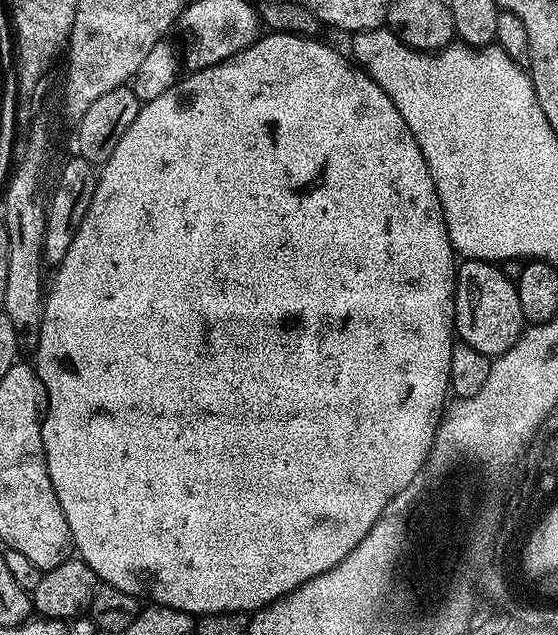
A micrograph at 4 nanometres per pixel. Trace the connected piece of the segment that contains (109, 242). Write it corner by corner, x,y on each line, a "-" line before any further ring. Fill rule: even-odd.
268,32
268,33
265,33
265,34
264,34
264,35
263,35
263,36
261,36
261,37
259,37
259,38
257,38
257,39
256,39
256,42
255,42
255,43
254,43
254,45
253,45
253,46
247,46
247,48
245,48
245,49
244,49
244,50
243,50
243,51
242,51
242,52
238,52
238,53
237,53
237,54
235,54
235,55
234,55
234,56
230,56
230,57
229,57
229,58
227,58
227,59
226,59
226,60
222,60
222,61
221,61
221,62
219,62
219,63
218,63
218,64
214,64
214,65
213,65
213,66
207,66
207,67
206,67
206,68
202,68
202,69
201,69
201,70
193,70
193,71
191,71
191,73
189,73
189,74
188,74
188,75
187,75
187,76
188,76
188,77
189,77
189,78
184,78
184,77
181,77
181,78
180,78
180,79
179,79
179,80
178,80
178,81
176,81
176,82
175,82
175,83
174,83
174,85
173,85
173,86
171,86
171,87
170,87
170,88
166,88
166,92
162,92
162,96
158,96
158,97
156,97
156,98
155,98
155,100
150,100
150,101
149,101
149,102
146,102
146,103
143,103
143,105
141,105
141,107
140,107
140,111
139,111
139,112
138,112
138,116
134,116
134,124
130,124
130,128
126,128
126,132
122,132
122,140
118,140
118,144
117,144
117,145
116,145
116,147
115,147
115,148
114,148
114,152
110,152
110,156
109,156
109,157
108,157
108,159
106,159
106,161
105,161
105,162
104,162
104,163
102,163
102,165
101,165
101,166
100,166
100,167
99,167
99,170
98,170
98,177
97,177
97,179
96,179
96,187
95,187
95,188
94,188
94,196
93,196
93,197
92,197
92,199
91,199
91,200
90,200
90,208
89,208
89,209
88,209
88,211
87,211
87,212
86,212
86,216
82,216
82,224
78,224
78,232
74,232
74,244
70,244
70,252
66,252
66,256
65,256
65,257
64,257
64,259
62,259
62,260
61,260
61,262
60,262
60,263
59,263
59,264
58,264
58,265
57,265
57,266
56,266
56,267
55,267
55,270
56,270
56,275
54,275
54,276
53,276
53,278
52,278
52,282
51,282
51,278
50,278
50,285
49,285
49,286
48,286
48,287
47,287
47,290
46,290
46,293
45,293
45,296
44,296
44,315
43,315
43,316
42,316
42,324
41,324
41,325
40,325
40,339
39,339
39,340
38,340
38,344
37,344
37,345
36,345
36,349
35,349
35,351
34,351
34,357
36,357
36,359
34,359
34,365
35,365
35,367
36,367
36,374
37,374
37,376
38,376
38,377
39,377
39,378
40,378
40,379
41,379
41,380
42,380
42,384
43,384
43,385
44,385
44,387
45,387
45,388
46,388
46,392
47,392
47,393
48,393
48,397
47,397
47,399
46,399
46,409
45,409
45,410
44,410
44,411
43,411
43,414
42,414
42,421
41,421
41,424
40,424
40,427
41,427
41,428
42,428
42,444
43,444
43,445
44,445
44,455
45,455
45,456
46,456
46,468
47,468
47,469
48,469
48,471
49,471
49,472
50,472
50,480
51,480
51,481
52,481
52,483
53,483
53,484
54,484
54,492
55,492
55,493
56,493
56,495
57,495
57,496
58,496
58,504
62,504
62,512
66,512
66,524
70,524
70,532
71,532
71,533
72,533
72,545
73,545
73,547
74,547
74,550
75,550
75,553
76,553
76,554
77,554
77,555
78,555
78,557
79,557
79,559
80,559
80,561
81,561
81,562
85,562
85,563
86,563
86,565
88,565
88,566
89,566
89,567
90,567
90,569
92,569
92,570
93,570
93,571
94,571
94,572
95,572
95,573
96,573
96,577
97,577
97,579
99,579
99,581
100,581
100,582
101,582
101,583
103,583
103,585
106,585
106,586
113,586
113,587
114,587
114,588
118,588
118,589
119,589
119,590
121,590
121,591
122,591
122,592
126,592
126,593
127,593
127,594
133,594
133,596
134,596
134,597
136,597
136,598
139,598
139,599
141,599
141,600
147,600
147,601
148,601
148,602
149,602
149,603
152,603
152,604
155,604
155,605
158,605
158,606
165,606
165,607
166,607
166,608
174,608
174,609
175,609
175,610
181,610
181,611
182,611
182,612
186,612
186,613
187,613
187,614
190,614
190,615
193,615
193,616
203,616
203,615
206,615
206,614
217,614
217,613
218,613
218,612
255,612
255,611
258,611
258,610
261,610
261,608
262,608
262,607
263,607
263,606
270,606
270,605
272,605
272,603
274,603
274,602
277,602
277,600
279,600
279,598
281,598
281,597
282,597
282,596
286,596
286,595
287,595
287,594
289,594
289,593
290,593
290,592
294,592
294,588
298,588
298,587
299,587
299,586
301,586
301,585
302,585
302,584
306,584
306,580
310,580
310,579
311,579
311,578
313,578
313,577
314,577
314,576
322,576
322,572
330,572
330,568
334,568
334,567
335,567
335,566
336,566
336,565
337,565
337,564
338,564
338,563
340,563
340,562
341,562
341,561
342,561
342,560
346,560
346,556
350,556
350,552
354,552
354,548
358,548
358,544
362,544
362,540
363,540
363,539
364,539
364,538
366,538
366,537
368,537
368,533
369,533
369,532
370,532
370,528
374,528
374,524
375,524
375,523
376,523
376,522
377,522
377,520
379,520
379,518
380,518
380,517
381,517
381,516
383,516
383,515
384,515
384,513
386,513
386,511
387,511
387,510
388,510
388,509
389,509
389,507
391,507
391,506
392,506
392,505
393,505
393,503
395,503
395,502
396,502
396,501
397,501
397,499
399,499
399,496
400,496
400,494
401,494
401,493
402,493
402,491
403,491
403,490
405,490
405,489
407,489
407,487
408,487
408,486
410,486
410,485
411,485
411,483
412,483
412,482
414,482
414,481
417,481
417,479
419,479
419,478
420,478
420,477
421,477
421,475
420,475
420,469
421,469
421,468
422,468
422,467
423,467
423,466
424,466
424,462
425,462
425,461
426,461
426,460
427,460
427,458
428,458
428,453
429,453
429,452
430,452
430,448
431,448
431,444
432,444
432,438
433,438
433,437
434,437
434,436
435,436
435,432
436,432
436,428
437,428
437,426
436,426
436,414
437,414
437,413
438,413
438,408
439,408
439,406
441,406
441,405
442,405
442,403
443,403
443,402
444,402
444,401
445,401
445,400
446,400
446,388
447,388
447,387
448,387
448,386
449,386
449,385
448,385
448,381
449,381
449,380
450,380
450,352
451,352
451,351
452,351
452,347
453,347
453,345
454,345
454,331
455,331
455,328
456,328
456,268
457,268
457,265
458,265
458,255
457,255
457,253
456,253
456,251
455,251
455,250
453,250
453,249
452,249
452,241
451,241
451,240
450,240
450,236
449,236
449,235
448,235
448,229
447,229
447,228
446,228
446,220
445,220
445,219
444,219
444,213
443,213
443,212
442,212
442,204
441,204
441,203
440,203
440,201
439,201
439,200
438,200
438,192
437,192
437,191
436,191
436,189
435,189
435,188
434,188
434,180
433,180
433,179
432,179
432,177
431,177
431,176
430,176
430,168
426,168
426,160
425,160
425,159
424,159
424,157
423,157
423,156
422,156
422,152
421,152
421,151
420,151
420,149
419,149
419,148
418,148
418,144
417,144
417,143
416,143
416,141
415,141
415,140
414,140
414,136
413,136
413,135
412,135
412,133
411,133
411,132
410,132
410,128
406,128
406,120
402,120
402,112
398,112
398,108
394,108
394,107
393,107
393,106
392,106
392,101
391,101
391,100
389,100
389,99
388,99
388,98
386,98
386,97
385,97
385,96
384,96
384,93
382,93
382,91
380,91
380,90
378,90
378,89
376,89
376,86
375,86
375,84
373,84
373,83
372,83
372,81
370,81
370,79
369,79
369,77
368,77
368,75
367,75
367,74
365,74
365,73
364,73
364,71
363,71
363,70
361,70
361,69
360,69
360,67
359,67
359,65
356,65
356,64
351,64
351,65
352,65
352,66
344,66
344,58
343,58
343,56
342,56
342,55
340,55
340,54
339,54
339,52
338,52
338,51
336,51
336,50
335,50
335,48
334,48
334,47
332,47
332,46
327,46
327,44
326,44
326,43
324,43
324,42
320,42
320,41
321,41
321,40
317,40
317,39
316,39
316,38
299,38
299,37
298,37
298,36
294,36
294,35
293,35
293,34
274,34
274,33
271,33
271,32

